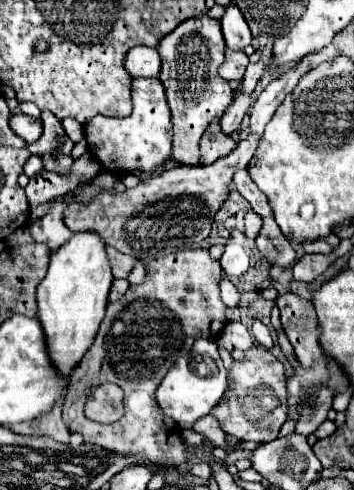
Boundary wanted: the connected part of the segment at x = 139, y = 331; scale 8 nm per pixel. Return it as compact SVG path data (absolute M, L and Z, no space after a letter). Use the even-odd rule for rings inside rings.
M183 248L151 260L145 282L131 286L119 302L107 306L91 348L73 370L71 388L63 404L65 426L71 432L83 434L87 444L97 444L125 458L143 456L161 466L185 464L191 448L183 442L177 424L163 416L155 400L155 388L175 360L191 350L195 340L215 340L229 324L227 306L219 296L221 278L221 264L205 248ZM103 382L113 382L125 392L125 412L113 424L97 424L83 414L87 396Z

